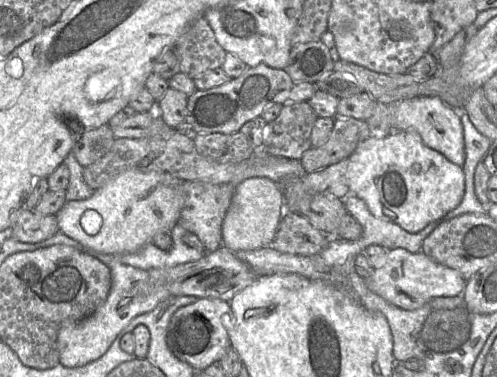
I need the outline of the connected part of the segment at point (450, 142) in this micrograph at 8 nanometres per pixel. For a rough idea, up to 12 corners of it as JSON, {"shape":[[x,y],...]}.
{"shape":[[438,96],[377,102],[371,135],[415,129],[452,163],[465,163],[464,130]]}

